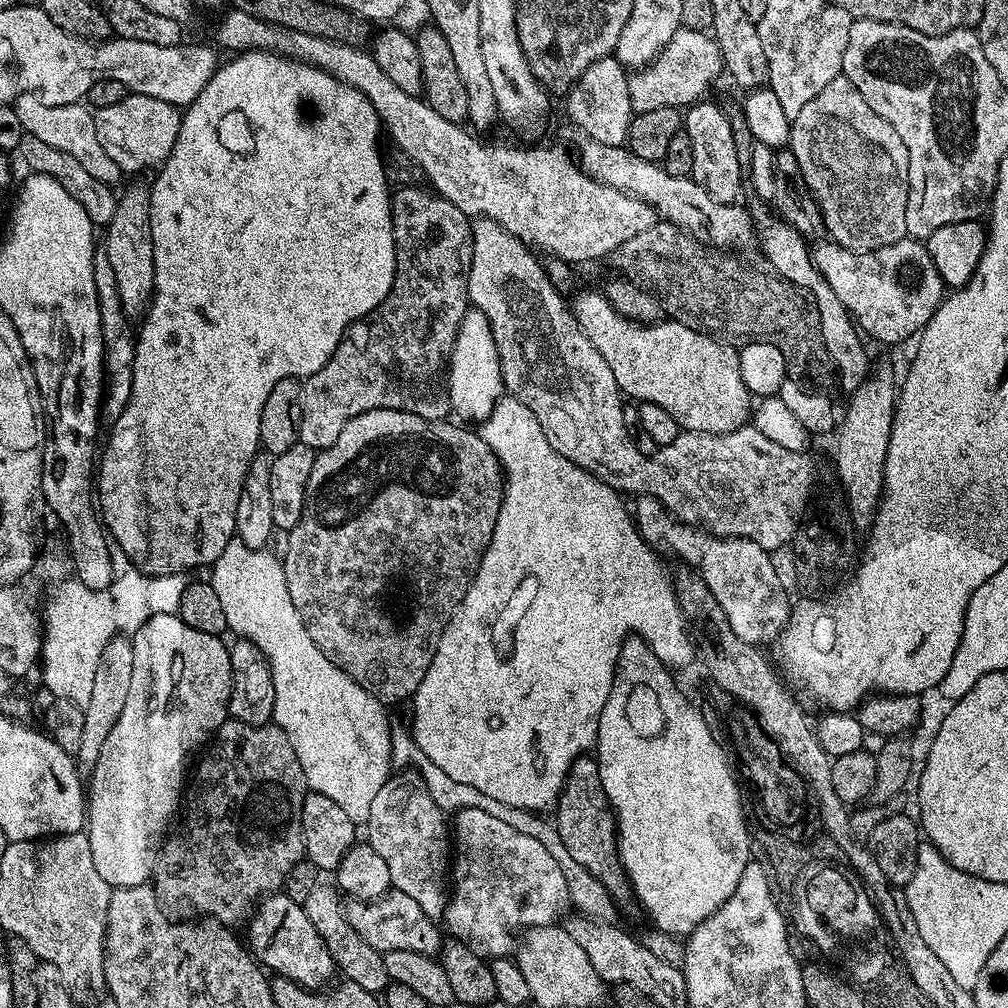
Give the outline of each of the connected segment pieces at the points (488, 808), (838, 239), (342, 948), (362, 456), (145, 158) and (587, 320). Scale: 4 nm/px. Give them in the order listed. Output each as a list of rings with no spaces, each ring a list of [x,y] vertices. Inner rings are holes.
[[[396,716],[389,719],[391,726],[391,758],[395,769],[407,769],[413,767],[421,774],[423,781],[426,782],[428,790],[436,804],[445,813],[455,814],[462,810],[483,810],[485,814],[491,814],[493,818],[500,819],[501,822],[507,822],[509,826],[514,826],[514,830],[518,830],[522,834],[528,835],[530,838],[538,838],[538,842],[542,842],[542,846],[546,846],[546,850],[550,850],[551,857],[554,862],[558,862],[558,866],[562,868],[562,874],[566,876],[568,883],[568,899],[571,907],[575,909],[579,915],[591,917],[592,912],[592,896],[605,895],[604,887],[590,872],[577,862],[569,852],[566,850],[565,844],[562,843],[562,838],[558,838],[558,830],[555,823],[548,824],[543,815],[535,812],[523,812],[520,808],[514,806],[506,806],[506,802],[498,802],[498,798],[489,798],[487,794],[482,794],[478,790],[474,790],[474,786],[466,786],[463,782],[454,782],[454,778],[447,777],[445,773],[434,762],[427,758],[416,740],[411,736],[409,727],[396,718]]]
[[[841,74],[830,82],[830,86],[818,90],[818,94],[814,94],[814,98],[810,98],[810,102],[806,102],[805,108],[798,113],[798,118],[791,120],[787,147],[797,160],[796,170],[799,179],[804,179],[803,187],[821,210],[824,231],[835,243],[846,250],[873,252],[908,236],[906,145],[902,143],[902,138],[898,138],[898,130],[894,130],[894,126],[890,126],[882,114],[874,114],[874,110],[870,110],[870,105],[862,94],[858,94],[854,82]]]
[[[317,882],[314,890],[310,892],[310,898],[304,900],[306,918],[310,918],[310,923],[314,925],[314,930],[318,930],[322,942],[326,942],[332,961],[336,963],[339,975],[344,980],[362,986],[362,990],[383,993],[390,981],[386,974],[386,962],[382,953],[374,950],[374,946],[370,946],[370,942],[366,942],[366,938],[362,938],[362,934],[358,934],[358,930],[350,926],[344,913],[345,901],[341,893],[331,883],[328,884]]]
[[[366,410],[366,414],[358,414],[342,426],[342,434],[338,434],[334,446],[317,451],[314,470],[310,470],[310,482],[306,482],[306,502],[302,506],[302,518],[298,518],[298,526],[294,526],[286,534],[288,549],[282,552],[282,563],[286,574],[286,590],[290,590],[290,602],[294,602],[294,610],[298,610],[298,618],[302,618],[302,626],[306,626],[306,634],[314,638],[314,646],[338,666],[362,690],[374,694],[386,706],[393,706],[399,700],[407,701],[418,690],[422,678],[426,678],[426,670],[436,653],[436,647],[444,627],[450,622],[456,607],[462,602],[466,590],[476,577],[478,566],[484,557],[484,551],[490,546],[490,538],[494,534],[494,526],[498,522],[500,504],[504,501],[504,477],[500,467],[500,459],[493,454],[490,446],[480,437],[479,431],[461,426],[459,423],[443,420],[427,420],[418,418],[418,414],[410,414],[406,410]],[[395,580],[401,580],[412,587],[416,595],[416,605],[412,608],[412,625],[408,632],[396,632],[396,624],[384,605],[380,595]]]
[[[130,94],[122,98],[115,106],[95,109],[96,129],[98,130],[98,142],[102,142],[102,150],[120,167],[121,173],[140,172],[143,168],[155,169],[168,159],[170,150],[174,150],[174,142],[178,138],[180,129],[181,109],[170,102],[162,102],[158,98],[138,96]]]
[[[600,290],[578,293],[576,297],[571,297],[570,307],[572,316],[586,338],[594,342],[594,350],[598,350],[598,354],[606,358],[606,366],[614,370],[614,382],[618,382],[625,397],[633,396],[633,401],[654,402],[654,406],[662,406],[662,410],[669,412],[685,432],[726,434],[749,423],[754,397],[748,391],[746,382],[742,382],[740,353],[731,343],[709,336],[706,332],[696,332],[671,318],[650,325],[635,324],[632,320],[622,318],[622,314],[614,310]]]

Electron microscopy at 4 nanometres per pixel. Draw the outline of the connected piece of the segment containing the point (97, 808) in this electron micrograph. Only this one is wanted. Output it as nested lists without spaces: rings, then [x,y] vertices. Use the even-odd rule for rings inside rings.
[[[158,614],[154,618],[150,618],[138,631],[131,633],[130,639],[134,646],[134,675],[130,681],[130,695],[126,698],[126,706],[123,707],[118,722],[114,722],[114,728],[106,737],[106,744],[102,746],[102,754],[98,758],[98,762],[86,780],[86,831],[90,838],[90,854],[94,856],[94,867],[98,869],[98,874],[102,874],[102,878],[106,878],[106,882],[114,890],[146,884],[153,879],[156,871],[156,858],[160,855],[160,846],[164,843],[166,833],[182,804],[182,793],[186,788],[184,767],[187,766],[192,751],[200,747],[203,749],[215,736],[218,729],[224,725],[225,720],[229,719],[228,703],[232,689],[229,645],[223,644],[223,639],[220,636],[202,634],[202,630],[194,630],[194,626],[186,626],[186,622],[182,622],[179,615]]]

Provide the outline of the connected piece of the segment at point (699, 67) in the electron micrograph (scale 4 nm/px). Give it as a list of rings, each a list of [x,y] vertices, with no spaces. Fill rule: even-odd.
[[[680,27],[650,63],[629,75],[633,113],[663,108],[687,109],[703,97],[700,95],[711,86],[716,75],[721,75],[723,67],[724,59],[720,56],[715,39],[708,32]]]

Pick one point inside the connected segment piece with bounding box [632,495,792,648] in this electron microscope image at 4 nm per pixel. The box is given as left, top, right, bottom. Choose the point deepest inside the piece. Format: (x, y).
(740, 574)

